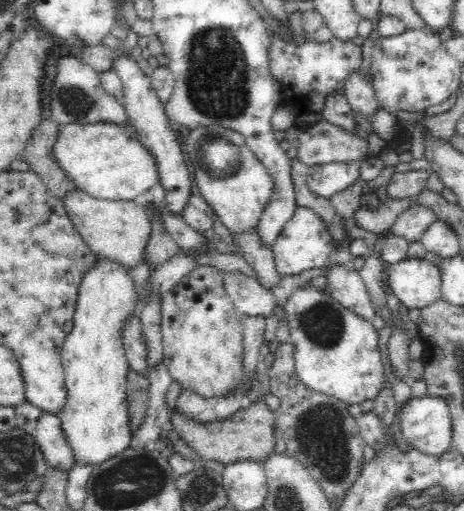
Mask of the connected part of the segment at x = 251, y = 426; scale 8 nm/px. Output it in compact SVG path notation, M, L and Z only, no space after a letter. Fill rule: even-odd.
M265 401L253 402L247 408L238 409L228 418L210 422L197 422L179 408L170 409L170 421L168 430L177 433L177 437L183 441L188 449L197 453L198 460L215 460L228 464L237 460L263 461L274 450L273 430L276 425L275 411L271 410Z

